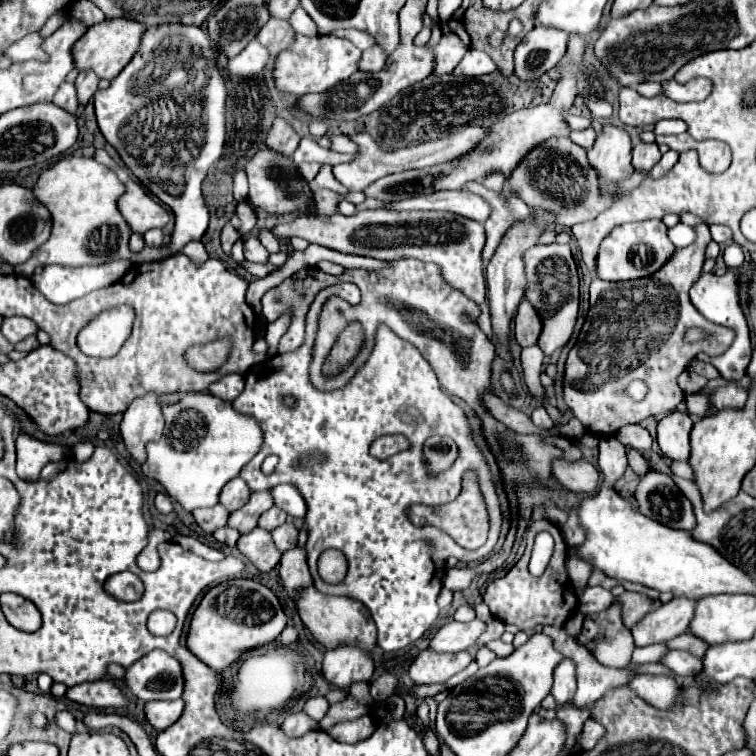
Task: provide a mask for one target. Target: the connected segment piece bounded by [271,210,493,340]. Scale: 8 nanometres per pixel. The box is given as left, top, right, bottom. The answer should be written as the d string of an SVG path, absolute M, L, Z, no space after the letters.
M361 210L353 216L343 216L343 214L333 214L329 220L325 218L293 218L293 220L283 220L281 224L273 226L271 232L279 238L291 238L291 236L301 236L307 242L321 244L327 248L333 248L343 254L357 254L357 256L371 256L377 260L399 260L399 258L417 258L423 262L433 262L441 268L441 276L445 282L449 282L453 288L461 290L465 296L475 300L481 308L481 316L477 318L479 328L493 340L491 332L491 320L489 320L489 308L485 302L485 276L483 276L483 264L481 264L481 250L485 246L485 226L479 222L473 222L469 218L461 218L449 212L395 212L395 210Z

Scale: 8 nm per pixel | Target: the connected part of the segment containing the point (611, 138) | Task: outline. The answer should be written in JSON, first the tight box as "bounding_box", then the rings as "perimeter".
{"bounding_box":[587,124,633,192],"perimeter":[[[605,124],[589,148],[587,158],[601,174],[605,190],[613,192],[615,184],[633,174],[631,166],[631,136],[619,126]]]}

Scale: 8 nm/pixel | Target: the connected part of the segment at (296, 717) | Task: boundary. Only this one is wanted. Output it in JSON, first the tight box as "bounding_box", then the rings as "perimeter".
{"bounding_box":[283,710,319,736],"perimeter":[[[303,710],[301,712],[291,712],[285,722],[283,722],[283,732],[287,736],[303,736],[307,734],[309,730],[315,730],[319,728],[319,724],[315,720],[311,720],[311,716],[307,716]]]}

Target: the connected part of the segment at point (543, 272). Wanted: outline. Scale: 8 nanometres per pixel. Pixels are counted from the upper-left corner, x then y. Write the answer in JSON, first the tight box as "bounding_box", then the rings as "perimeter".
{"bounding_box":[525,244,579,356],"perimeter":[[[547,244],[533,246],[525,252],[525,274],[527,274],[527,290],[525,300],[533,304],[533,308],[541,314],[543,332],[539,338],[539,348],[545,356],[551,356],[555,350],[565,346],[569,340],[577,312],[579,312],[579,276],[577,266],[571,256],[569,244]]]}

